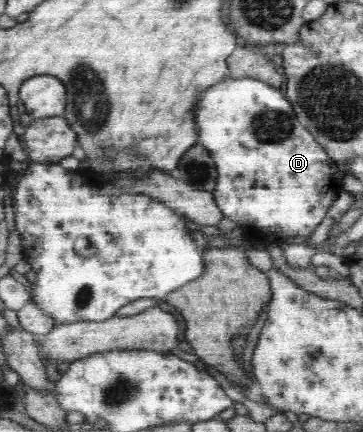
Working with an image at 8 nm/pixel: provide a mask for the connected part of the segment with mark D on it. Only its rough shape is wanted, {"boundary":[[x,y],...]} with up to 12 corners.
{"boundary":[[258,79],[208,87],[198,143],[243,239],[310,237],[344,173]]}

